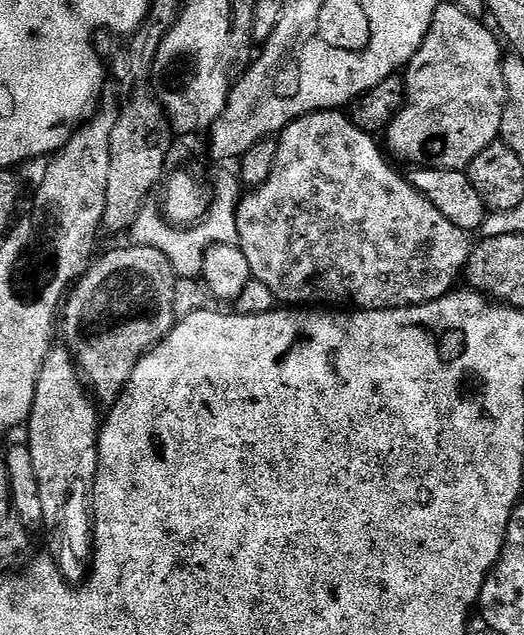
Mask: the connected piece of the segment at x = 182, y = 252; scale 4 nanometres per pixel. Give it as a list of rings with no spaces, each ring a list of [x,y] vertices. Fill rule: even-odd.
[[[230,173],[223,179],[218,179],[212,187],[212,198],[208,203],[208,214],[201,223],[189,228],[171,227],[169,223],[160,218],[157,206],[147,205],[143,207],[138,215],[138,220],[130,228],[128,235],[137,246],[160,249],[164,257],[170,259],[170,264],[175,276],[179,279],[197,280],[202,274],[204,265],[204,253],[212,245],[217,243],[228,243],[236,235],[236,213],[238,212],[238,201],[244,194],[244,188],[237,174]],[[159,219],[159,220],[158,220]]]

